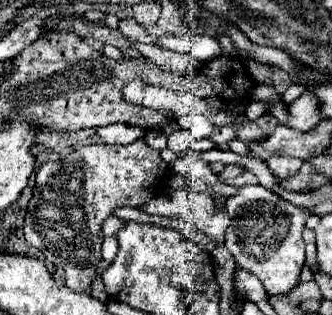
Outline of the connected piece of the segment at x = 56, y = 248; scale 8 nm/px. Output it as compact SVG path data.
M135 139L129 145L85 145L59 161L47 161L39 167L35 177L35 191L27 205L25 215L25 239L37 247L47 261L65 271L65 285L77 293L91 293L91 283L97 279L97 265L101 261L101 225L119 207L143 207L147 201L164 195L170 171L159 157L159 151L151 149L145 139Z

